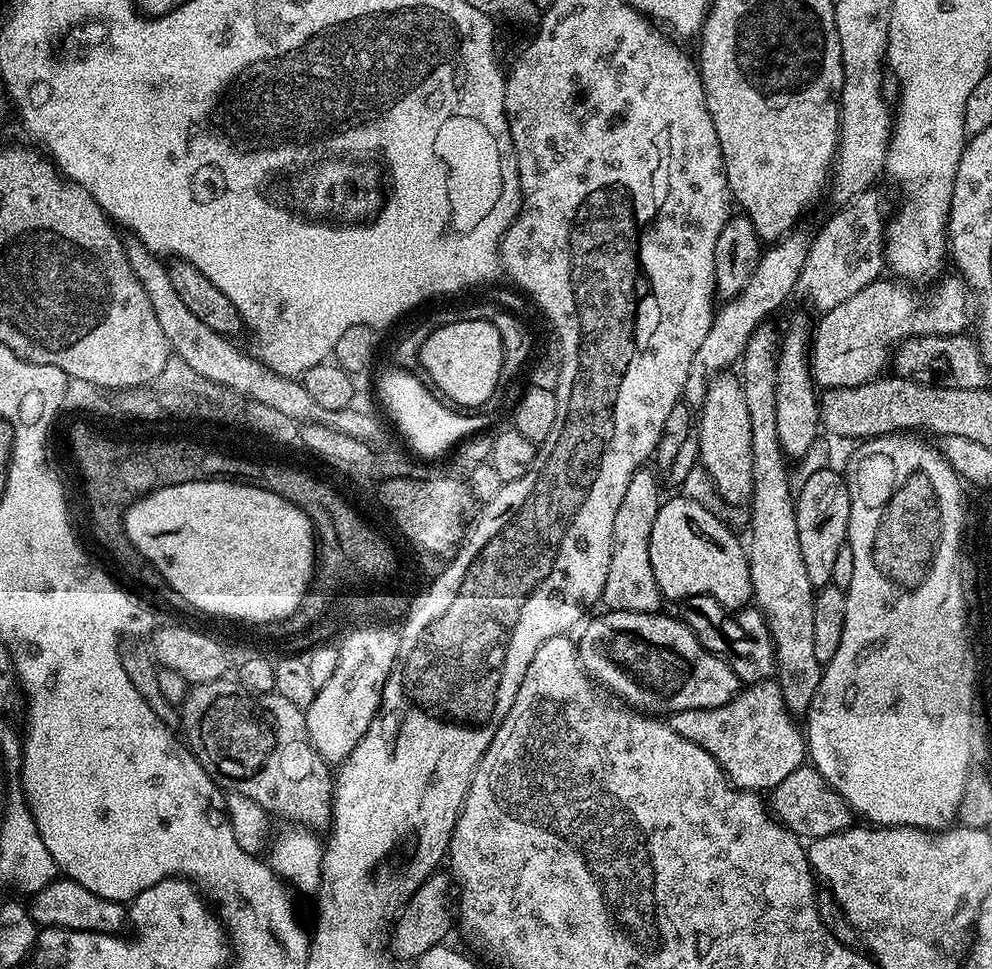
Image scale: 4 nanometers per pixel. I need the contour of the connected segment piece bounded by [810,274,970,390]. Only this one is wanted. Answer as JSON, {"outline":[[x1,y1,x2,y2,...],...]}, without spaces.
{"outline":[[945,275,931,285,928,293,915,292,908,282,897,282,892,278,879,278,858,294,842,302,840,306,825,311,820,316,820,325,814,328,810,340,810,371,815,383,821,389,856,387,870,383,881,375,884,367,889,367,890,353,905,340,916,336,959,336,970,324,970,293,968,285,959,275]]}

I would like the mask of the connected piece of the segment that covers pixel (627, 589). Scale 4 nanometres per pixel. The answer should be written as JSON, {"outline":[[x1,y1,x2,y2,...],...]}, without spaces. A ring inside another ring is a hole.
{"outline":[[647,467,639,468,626,486,622,506,614,517,614,542,610,558,610,574,606,574,606,586,602,597,605,609,614,612,660,612,662,597,654,578,654,566,650,562,652,523,662,503,662,495,656,489,656,476]]}

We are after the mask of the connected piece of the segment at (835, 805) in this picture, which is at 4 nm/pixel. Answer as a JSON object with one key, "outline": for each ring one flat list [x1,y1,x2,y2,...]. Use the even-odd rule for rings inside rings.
{"outline":[[814,766,795,768,770,792,770,811,795,836,811,842,853,827,854,813]]}

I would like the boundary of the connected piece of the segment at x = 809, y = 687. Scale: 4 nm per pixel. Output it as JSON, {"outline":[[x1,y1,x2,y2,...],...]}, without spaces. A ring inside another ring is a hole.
{"outline":[[765,322,758,325,752,332,750,342,746,346,743,356,738,361,738,372,742,377,744,385,744,397,746,398,746,410,750,410,750,432,753,434,753,490,750,497,750,505,752,504,752,545,747,545,748,553,748,569,750,570,750,578,752,579,752,600,755,607,764,613,765,620,768,621,768,628,772,631,772,641,776,646,776,664,778,667,778,683,782,690,782,698,786,702,788,711,793,714,807,713,809,706,812,704,814,694,820,685,822,675,822,666,818,662,817,655,814,654,814,602,816,601,814,589,810,582,810,577,806,574,806,562,802,562,802,546,798,546,798,522,796,521,796,502,794,499,794,484,788,481,788,464,784,452,780,449,778,442,778,414,776,413,776,358,778,355,778,332,771,328,771,323]]}

